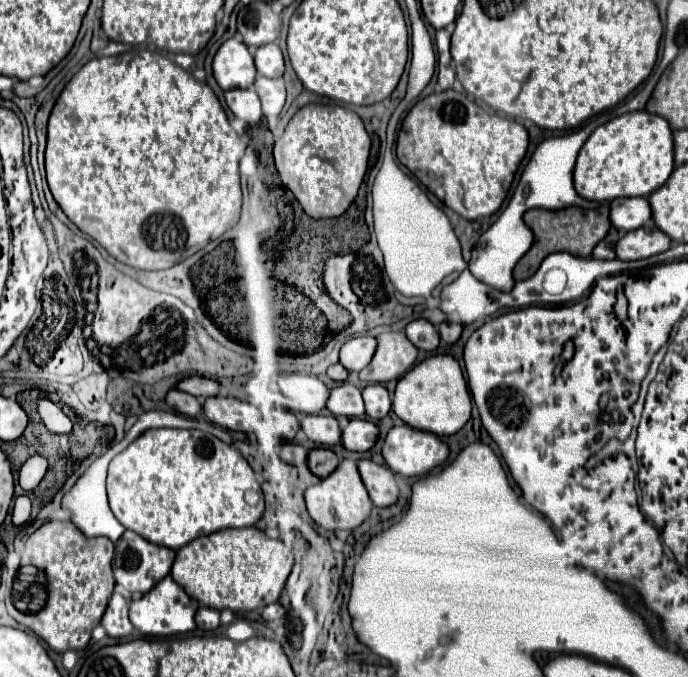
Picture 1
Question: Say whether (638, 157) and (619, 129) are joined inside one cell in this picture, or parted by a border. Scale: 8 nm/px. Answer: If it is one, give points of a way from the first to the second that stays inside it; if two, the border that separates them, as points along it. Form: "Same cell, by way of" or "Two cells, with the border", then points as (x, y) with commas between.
Same cell, by way of (630, 144)

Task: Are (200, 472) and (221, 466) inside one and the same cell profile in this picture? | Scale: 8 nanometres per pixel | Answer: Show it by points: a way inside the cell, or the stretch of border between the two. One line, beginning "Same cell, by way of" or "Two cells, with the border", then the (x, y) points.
Same cell, by way of (211, 471)

